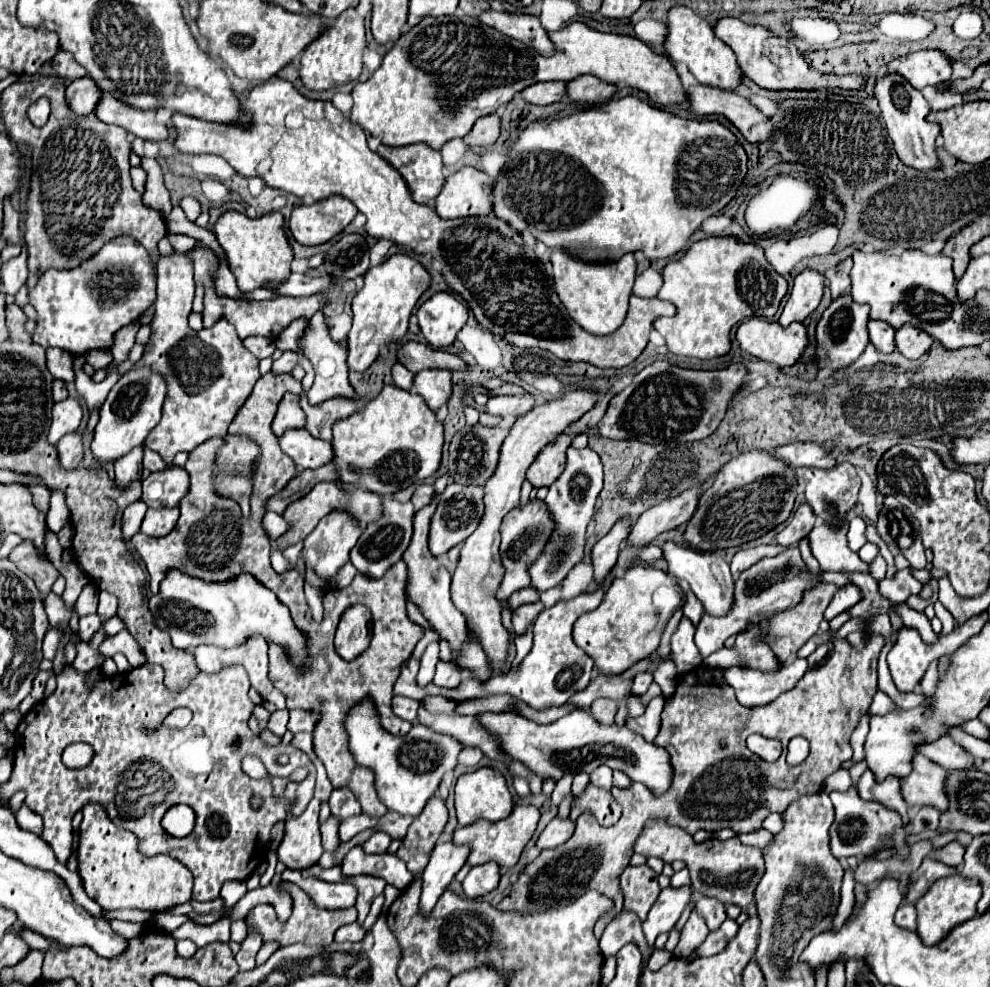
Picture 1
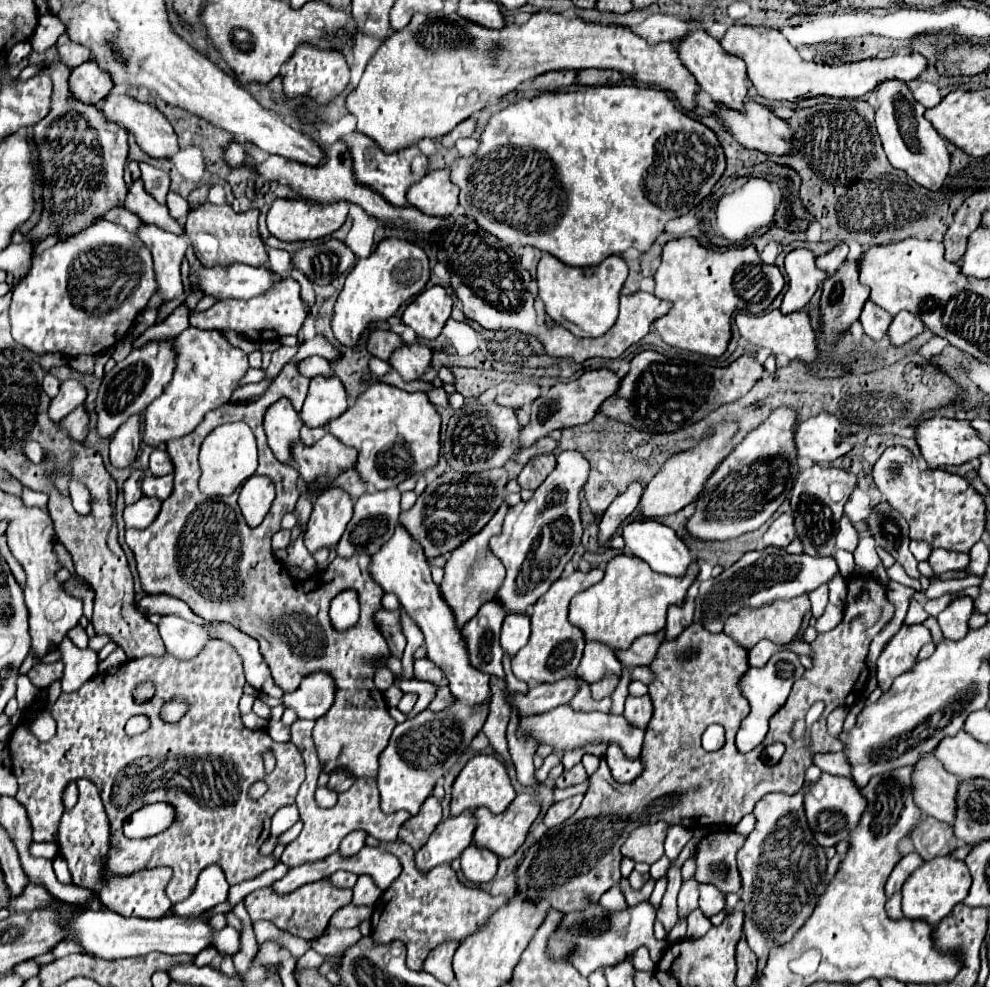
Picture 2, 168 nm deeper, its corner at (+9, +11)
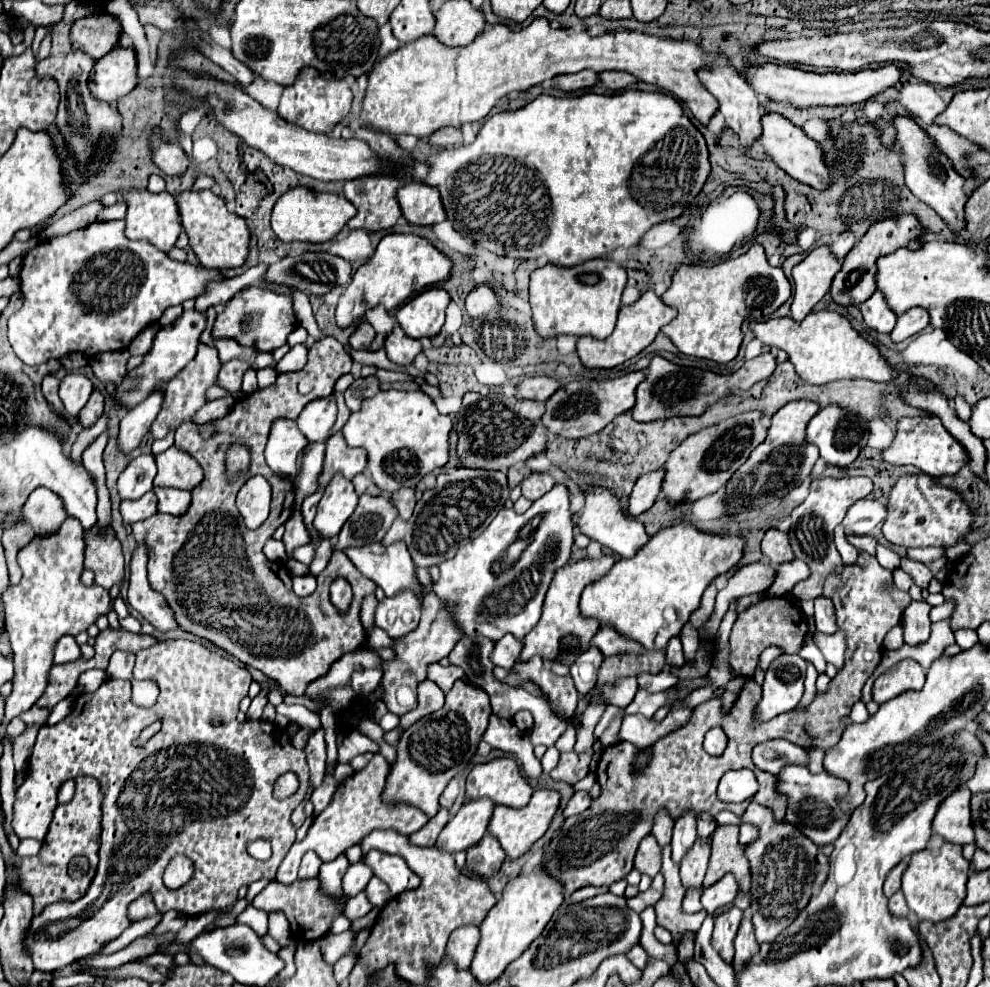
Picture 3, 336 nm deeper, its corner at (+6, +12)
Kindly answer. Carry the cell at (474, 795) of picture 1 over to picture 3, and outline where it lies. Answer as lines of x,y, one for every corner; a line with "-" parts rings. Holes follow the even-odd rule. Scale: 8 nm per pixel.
499,757
487,763
479,763
467,775
465,799
487,797
495,805
525,807
533,789
521,775
515,759

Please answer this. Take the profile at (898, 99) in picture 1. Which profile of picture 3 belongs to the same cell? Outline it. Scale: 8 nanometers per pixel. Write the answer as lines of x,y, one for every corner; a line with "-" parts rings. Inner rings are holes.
909,115
895,117
893,119
895,131
897,131
897,145
903,155
903,171
905,171
905,183
911,189
913,195
917,195
921,201
931,205
955,231
961,231
965,227
963,219
963,207
967,201
967,195
963,191
965,177
961,177
947,155
943,155
935,141
927,135
927,131

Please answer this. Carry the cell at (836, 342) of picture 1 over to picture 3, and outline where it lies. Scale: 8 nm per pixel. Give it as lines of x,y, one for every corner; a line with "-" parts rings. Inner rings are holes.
905,215
899,219
887,219
887,221
879,221
877,225
871,225
871,229
865,233
865,237
847,253
841,271
833,279
831,289
829,289
833,301
843,305
843,307
867,301
875,293
875,281
873,281
875,261
881,255
897,251
899,247
905,247
905,245
917,247
917,239
921,239
921,237
923,237
923,231
921,231
921,227
913,215

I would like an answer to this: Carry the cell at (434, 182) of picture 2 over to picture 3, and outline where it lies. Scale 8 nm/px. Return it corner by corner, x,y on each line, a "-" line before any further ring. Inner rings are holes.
411,181
397,191
403,217
413,225
433,225
445,221
445,209
437,187

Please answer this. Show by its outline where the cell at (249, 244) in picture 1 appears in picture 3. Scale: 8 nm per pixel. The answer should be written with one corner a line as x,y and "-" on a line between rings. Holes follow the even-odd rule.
209,189
185,191
177,197
181,223
189,235
189,245
195,251
199,263
209,269
235,269
247,261
251,231
247,221
237,213
229,213
225,201

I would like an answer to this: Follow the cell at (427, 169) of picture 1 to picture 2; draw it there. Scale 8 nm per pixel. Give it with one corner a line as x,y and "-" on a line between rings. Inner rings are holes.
360,132
344,136
342,142
348,146
350,156
352,156
354,180
358,184
368,186
374,192
378,192
392,206
406,206
406,190
408,190
408,186
414,184
414,182
418,182
422,176
426,176
428,160
418,150
418,146
408,146
406,150
398,150
394,154
384,154
374,140
370,140
368,136
364,136

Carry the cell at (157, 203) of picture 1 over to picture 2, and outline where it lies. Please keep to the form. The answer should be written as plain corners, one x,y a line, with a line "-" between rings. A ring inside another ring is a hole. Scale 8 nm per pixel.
136,180
130,186
126,202
122,206
140,216
140,220
146,224
154,224
172,234
182,234
182,226
174,218
170,218
166,206
160,206
154,198
150,198
150,194
144,190
142,180

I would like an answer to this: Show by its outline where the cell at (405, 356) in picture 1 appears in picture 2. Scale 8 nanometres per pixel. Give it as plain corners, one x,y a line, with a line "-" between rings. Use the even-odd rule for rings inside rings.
374,330
368,336
366,348
372,356
380,358
380,360
388,360
390,354
402,344
402,338
390,330

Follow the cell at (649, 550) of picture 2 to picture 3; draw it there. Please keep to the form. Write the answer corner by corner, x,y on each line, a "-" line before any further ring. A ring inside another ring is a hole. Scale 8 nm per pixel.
603,487
589,489
585,493
585,509
583,509
581,519
579,519
579,529
581,529
581,533
585,533
591,539
599,541
601,545
613,549
621,557
633,557
643,545
647,545
651,541
651,535
647,535
645,525
637,517
623,517
621,505
615,499
613,491
603,489

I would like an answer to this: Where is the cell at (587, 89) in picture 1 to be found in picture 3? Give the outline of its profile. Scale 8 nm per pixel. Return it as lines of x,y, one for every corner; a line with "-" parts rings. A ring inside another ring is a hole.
603,71
599,73
599,83
603,83
609,89
627,89
631,83
635,83
635,77
631,73
623,73
623,71

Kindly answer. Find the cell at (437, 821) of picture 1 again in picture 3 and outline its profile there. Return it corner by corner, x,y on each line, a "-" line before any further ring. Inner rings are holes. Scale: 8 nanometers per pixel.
441,807
439,813
435,817
431,817
425,827
421,827
419,831
415,831
415,833
409,835
409,841
413,845
419,845
419,847
433,847
437,835
447,825
447,821
449,821
449,813
447,813
447,809

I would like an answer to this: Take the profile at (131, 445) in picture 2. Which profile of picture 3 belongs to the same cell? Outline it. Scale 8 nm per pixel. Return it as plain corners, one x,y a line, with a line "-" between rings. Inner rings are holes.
163,389
151,393
145,401
141,401
141,405
129,409
121,419
119,437
117,437
117,447
121,453
131,453
133,449
137,449
141,439
149,433
149,427
161,409
161,391

